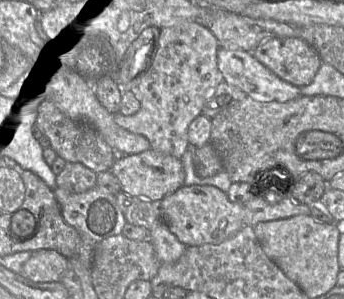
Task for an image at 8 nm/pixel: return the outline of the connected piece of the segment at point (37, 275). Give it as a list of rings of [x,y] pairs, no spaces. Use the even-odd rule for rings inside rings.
[[[52,249],[34,251],[20,275],[37,283],[59,282],[69,266],[68,259]]]

